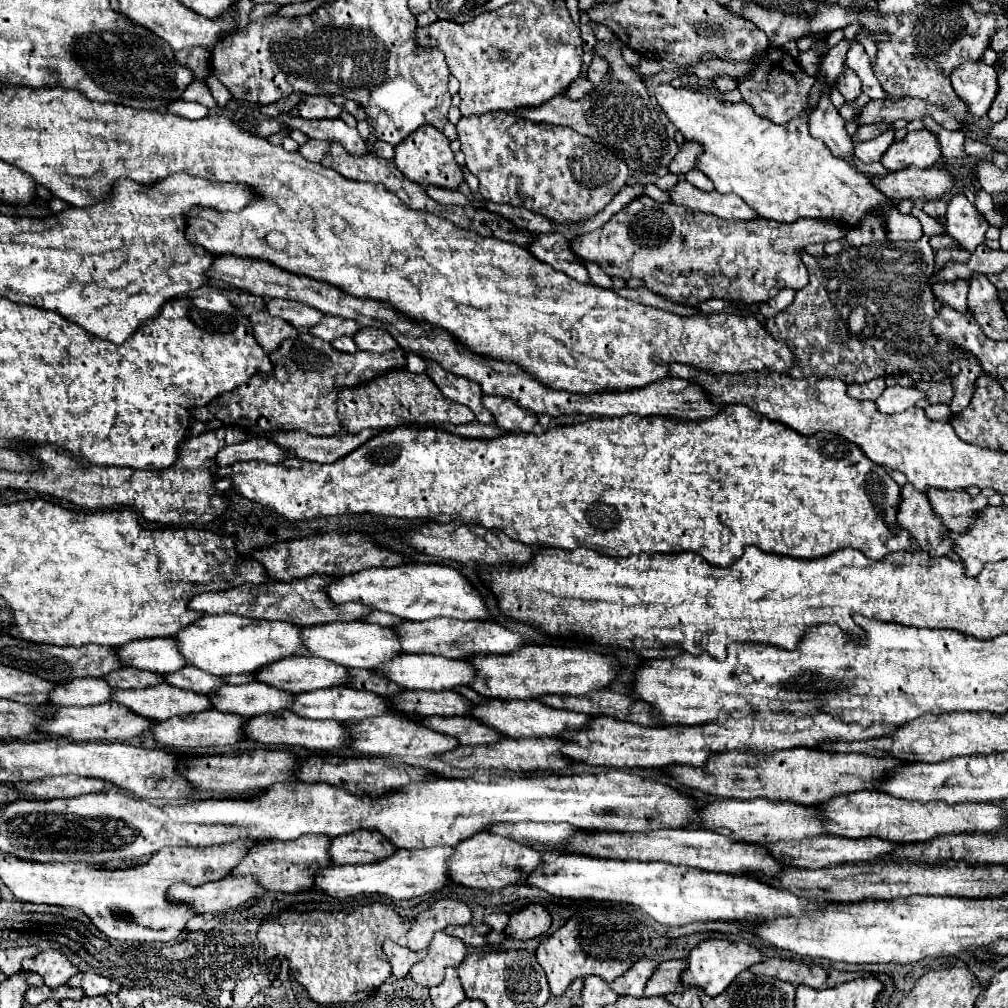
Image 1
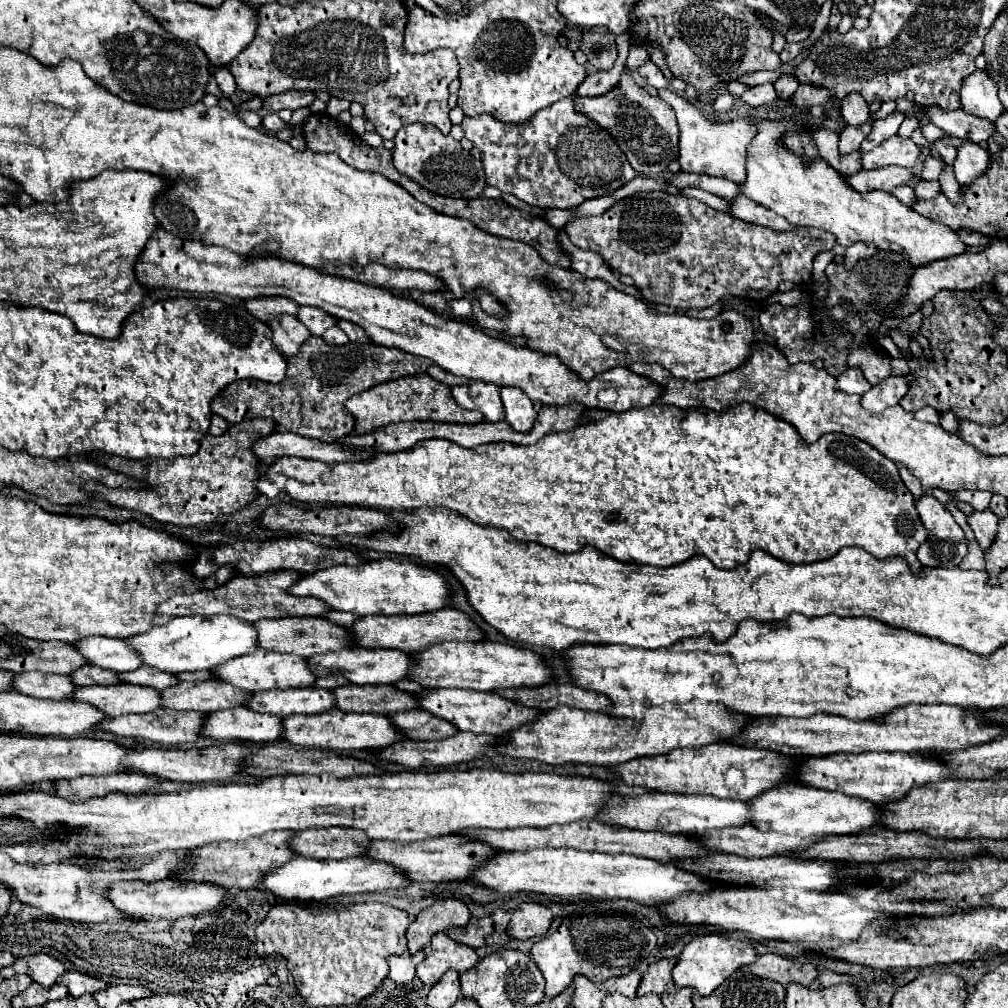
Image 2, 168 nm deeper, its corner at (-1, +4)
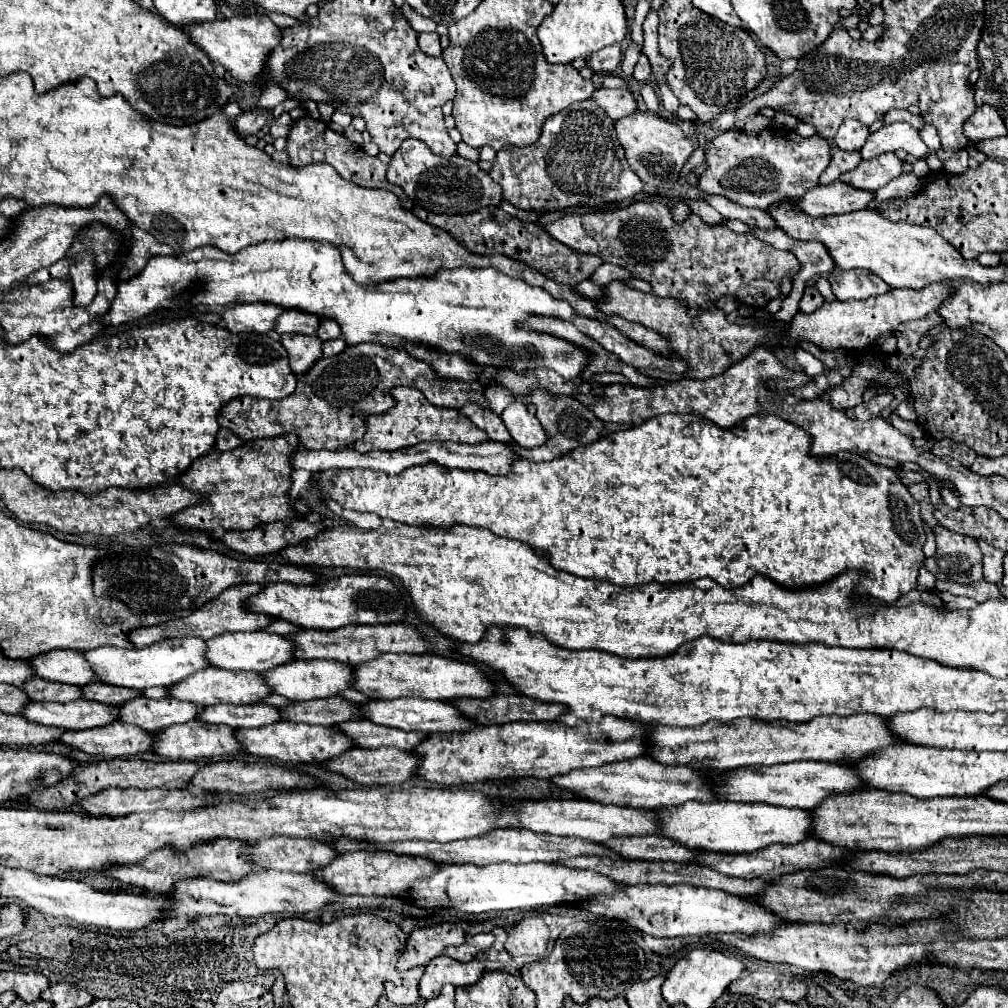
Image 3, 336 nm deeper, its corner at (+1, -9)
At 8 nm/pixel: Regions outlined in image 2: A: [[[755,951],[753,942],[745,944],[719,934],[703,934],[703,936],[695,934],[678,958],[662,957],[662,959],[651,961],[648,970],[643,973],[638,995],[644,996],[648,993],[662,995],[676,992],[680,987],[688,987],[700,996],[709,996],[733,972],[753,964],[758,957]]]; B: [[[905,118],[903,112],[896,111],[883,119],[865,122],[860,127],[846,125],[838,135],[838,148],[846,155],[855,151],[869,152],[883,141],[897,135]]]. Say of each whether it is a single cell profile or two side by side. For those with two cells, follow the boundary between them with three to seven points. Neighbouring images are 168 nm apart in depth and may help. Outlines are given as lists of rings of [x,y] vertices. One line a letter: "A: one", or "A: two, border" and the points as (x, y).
A: two, border (676, 958), (676, 962), (671, 970), (671, 976), (679, 987)
B: two, border (872, 121), (872, 128), (860, 143), (860, 150)

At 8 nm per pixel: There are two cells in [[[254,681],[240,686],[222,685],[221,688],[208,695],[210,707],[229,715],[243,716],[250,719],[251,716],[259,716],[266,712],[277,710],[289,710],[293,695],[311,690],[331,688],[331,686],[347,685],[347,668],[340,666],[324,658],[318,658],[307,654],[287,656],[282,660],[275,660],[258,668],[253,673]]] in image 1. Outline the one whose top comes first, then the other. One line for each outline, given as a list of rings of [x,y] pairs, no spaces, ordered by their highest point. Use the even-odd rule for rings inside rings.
[[[307,654],[287,656],[282,660],[275,660],[258,668],[253,673],[254,681],[268,684],[268,687],[278,688],[284,692],[297,695],[311,690],[331,688],[331,686],[347,685],[347,668],[340,666],[324,658],[318,658]]]
[[[256,681],[240,686],[230,686],[225,683],[221,688],[207,695],[211,708],[248,719],[266,712],[289,710],[293,700],[293,694],[290,692],[268,687],[268,684]]]

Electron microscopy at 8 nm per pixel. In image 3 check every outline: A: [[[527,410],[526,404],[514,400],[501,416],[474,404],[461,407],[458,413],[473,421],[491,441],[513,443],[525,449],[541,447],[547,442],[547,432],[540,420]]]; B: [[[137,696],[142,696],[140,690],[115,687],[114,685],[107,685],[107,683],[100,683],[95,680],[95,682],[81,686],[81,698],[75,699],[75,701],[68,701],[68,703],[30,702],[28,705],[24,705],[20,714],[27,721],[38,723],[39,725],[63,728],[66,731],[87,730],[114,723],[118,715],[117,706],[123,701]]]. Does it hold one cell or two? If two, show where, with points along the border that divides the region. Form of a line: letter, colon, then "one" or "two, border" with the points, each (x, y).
A: two, border (500, 416), (506, 429), (512, 442)
B: two, border (81, 698), (113, 704), (116, 707)

